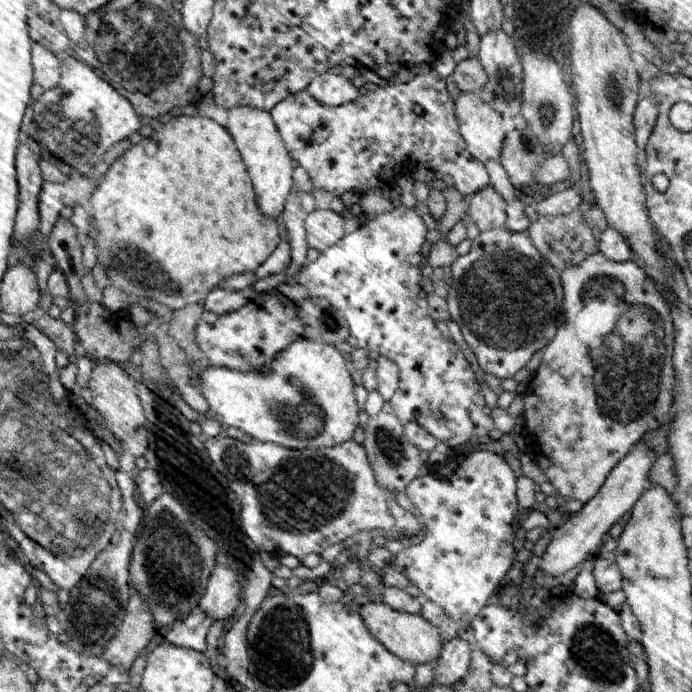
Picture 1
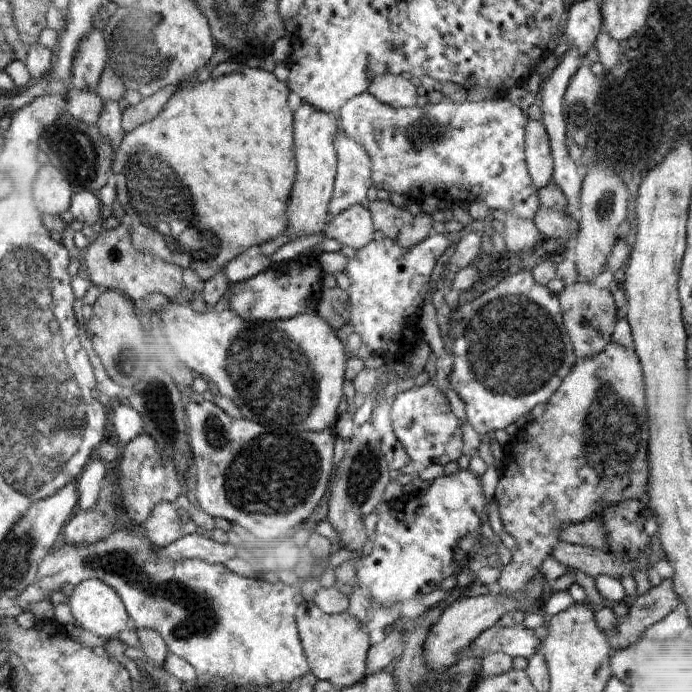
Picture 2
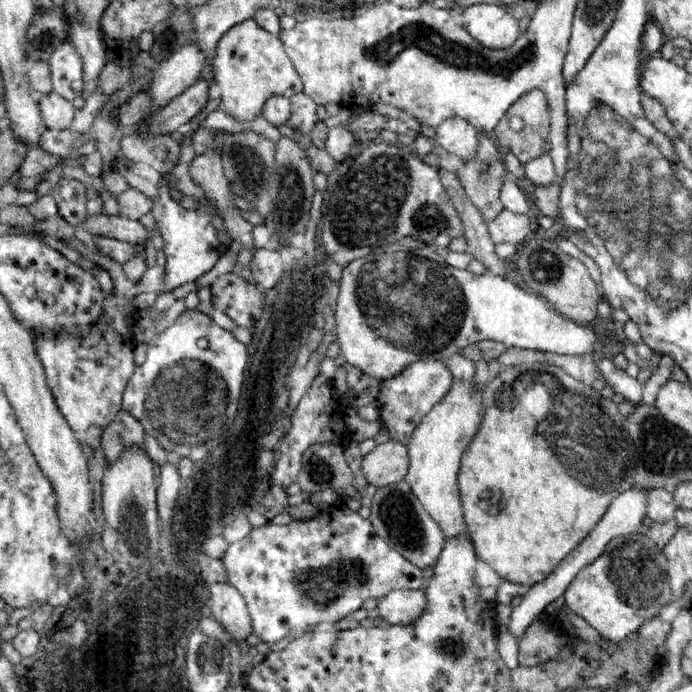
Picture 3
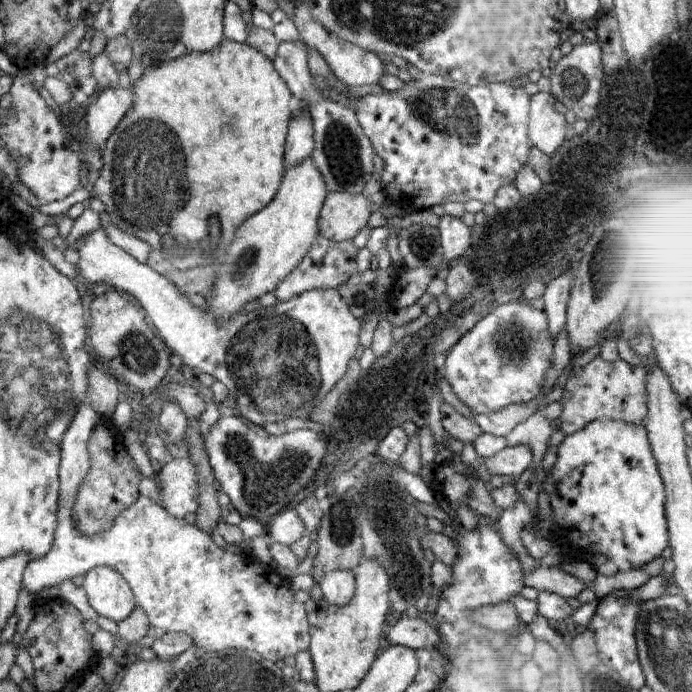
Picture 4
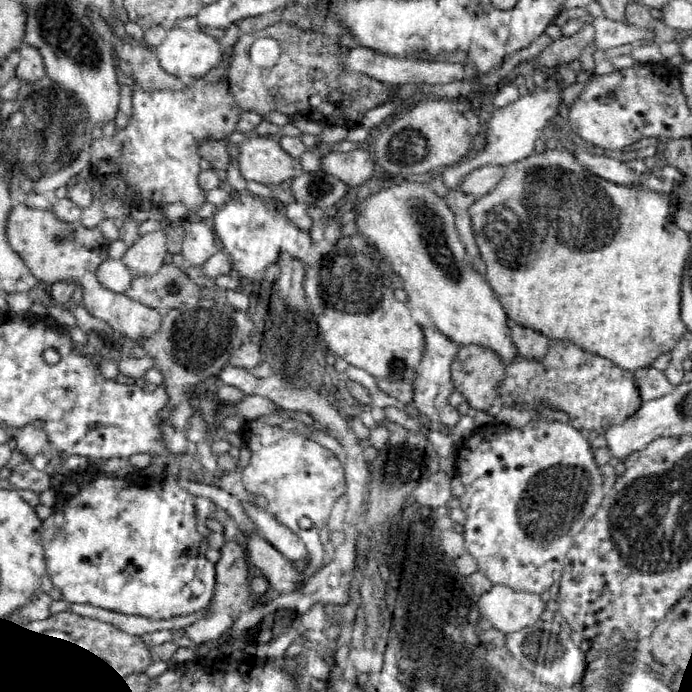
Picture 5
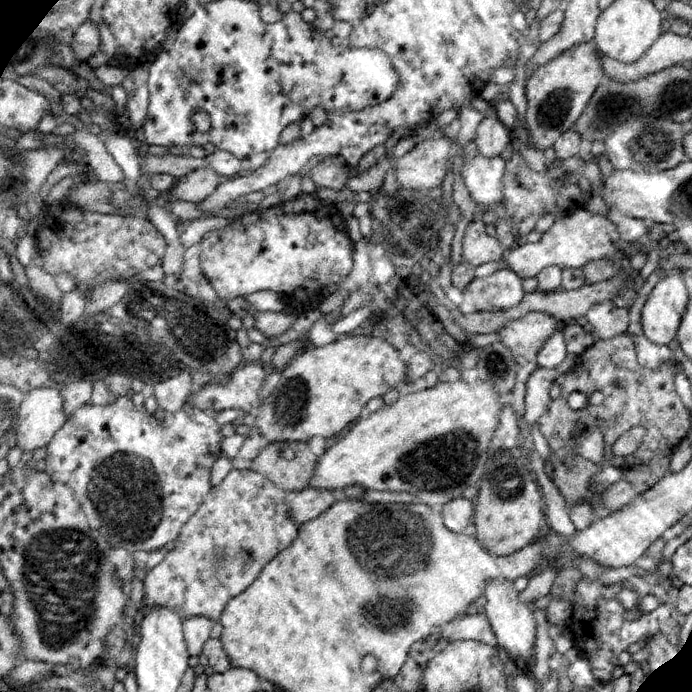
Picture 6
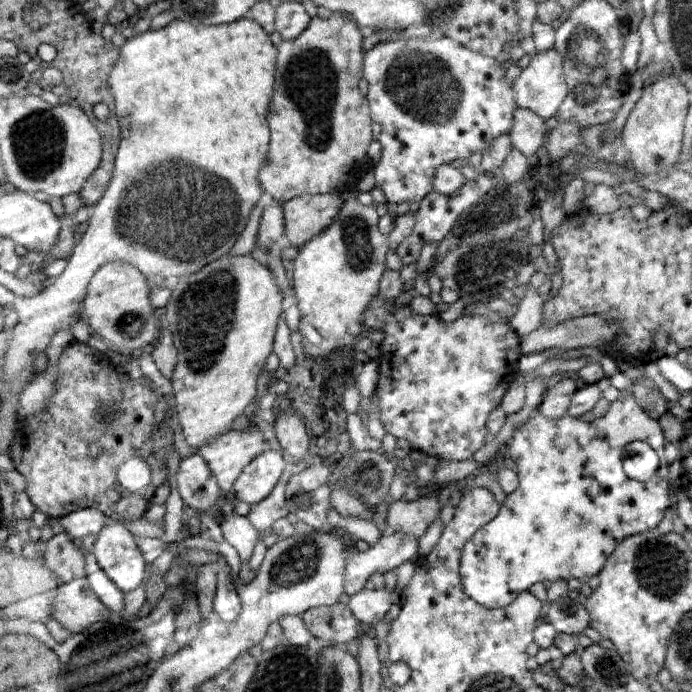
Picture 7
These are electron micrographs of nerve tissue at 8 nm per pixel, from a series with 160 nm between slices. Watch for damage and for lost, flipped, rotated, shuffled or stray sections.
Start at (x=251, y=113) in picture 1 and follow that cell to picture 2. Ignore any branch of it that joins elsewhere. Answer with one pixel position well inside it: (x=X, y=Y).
(x=308, y=214)

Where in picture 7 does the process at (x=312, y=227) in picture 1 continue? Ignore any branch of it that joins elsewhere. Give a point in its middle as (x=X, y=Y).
(x=306, y=217)

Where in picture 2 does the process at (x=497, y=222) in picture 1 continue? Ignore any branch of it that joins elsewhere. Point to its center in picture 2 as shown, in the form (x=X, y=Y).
(x=520, y=235)

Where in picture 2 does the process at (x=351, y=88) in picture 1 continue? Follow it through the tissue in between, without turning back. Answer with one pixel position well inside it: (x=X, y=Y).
(x=393, y=90)

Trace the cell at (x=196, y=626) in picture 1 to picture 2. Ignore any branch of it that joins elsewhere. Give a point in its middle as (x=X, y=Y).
(x=190, y=547)

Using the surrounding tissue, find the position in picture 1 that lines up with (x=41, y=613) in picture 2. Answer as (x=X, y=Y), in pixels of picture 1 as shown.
(x=129, y=689)

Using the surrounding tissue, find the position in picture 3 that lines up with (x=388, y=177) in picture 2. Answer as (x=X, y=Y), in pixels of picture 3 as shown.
(x=362, y=519)

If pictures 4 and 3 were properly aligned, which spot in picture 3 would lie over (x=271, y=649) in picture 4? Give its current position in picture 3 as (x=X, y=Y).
(x=318, y=35)

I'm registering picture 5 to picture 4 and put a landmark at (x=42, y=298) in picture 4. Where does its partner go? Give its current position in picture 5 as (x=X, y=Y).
(x=482, y=70)

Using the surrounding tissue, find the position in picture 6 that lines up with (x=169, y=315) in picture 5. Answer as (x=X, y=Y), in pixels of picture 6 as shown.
(x=437, y=191)

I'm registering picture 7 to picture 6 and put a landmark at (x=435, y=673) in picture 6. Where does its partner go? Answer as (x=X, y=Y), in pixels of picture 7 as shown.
(x=76, y=142)

